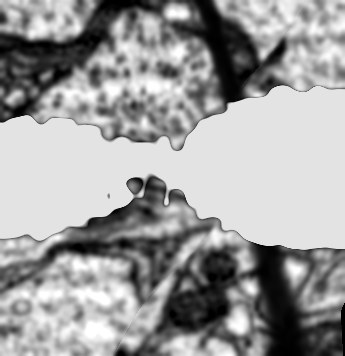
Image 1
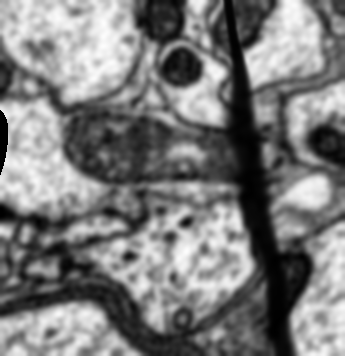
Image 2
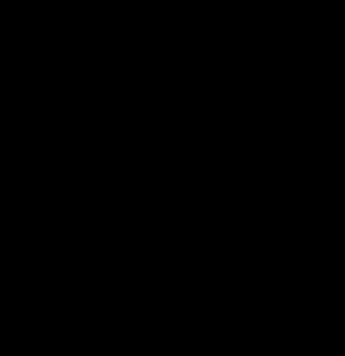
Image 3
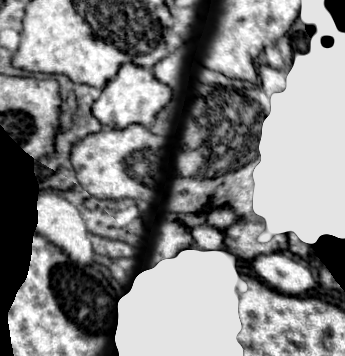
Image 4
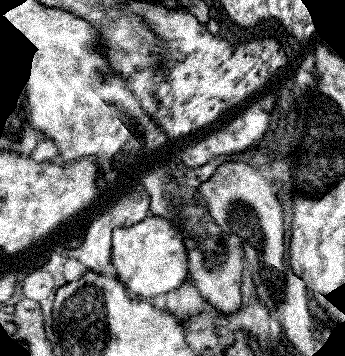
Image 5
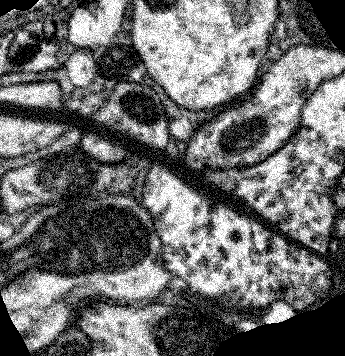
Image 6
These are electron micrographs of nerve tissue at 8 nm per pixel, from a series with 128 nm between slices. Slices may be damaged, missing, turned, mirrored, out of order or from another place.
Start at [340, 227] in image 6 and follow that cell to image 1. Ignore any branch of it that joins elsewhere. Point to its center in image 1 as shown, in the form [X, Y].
[44, 77]

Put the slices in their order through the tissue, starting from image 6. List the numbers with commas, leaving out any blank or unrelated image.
6, 1, 5, 2, 4

